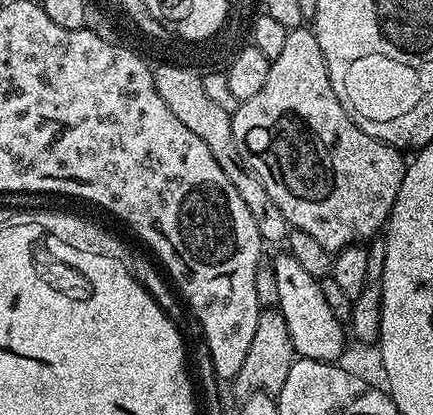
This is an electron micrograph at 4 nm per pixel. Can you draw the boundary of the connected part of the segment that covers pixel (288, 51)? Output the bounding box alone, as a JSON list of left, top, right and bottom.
[232,28,407,252]

